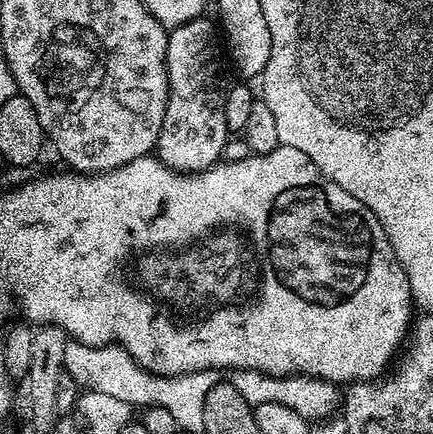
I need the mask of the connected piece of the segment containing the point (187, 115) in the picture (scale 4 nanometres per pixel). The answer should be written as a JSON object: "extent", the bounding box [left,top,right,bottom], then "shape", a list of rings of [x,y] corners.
{"extent":[155,17,230,171],"shape":[[[208,17],[191,19],[168,31],[168,100],[155,150],[160,162],[173,171],[206,171],[221,162],[230,132],[226,125],[226,82],[220,76],[220,47]]]}

